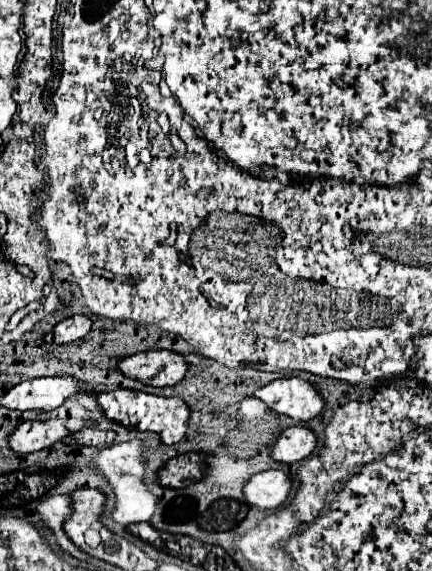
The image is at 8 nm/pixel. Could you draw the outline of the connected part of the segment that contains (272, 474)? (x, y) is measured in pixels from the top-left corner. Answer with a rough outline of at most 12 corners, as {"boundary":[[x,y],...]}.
{"boundary":[[265,470],[245,484],[245,500],[265,510],[291,492],[283,470]]}

